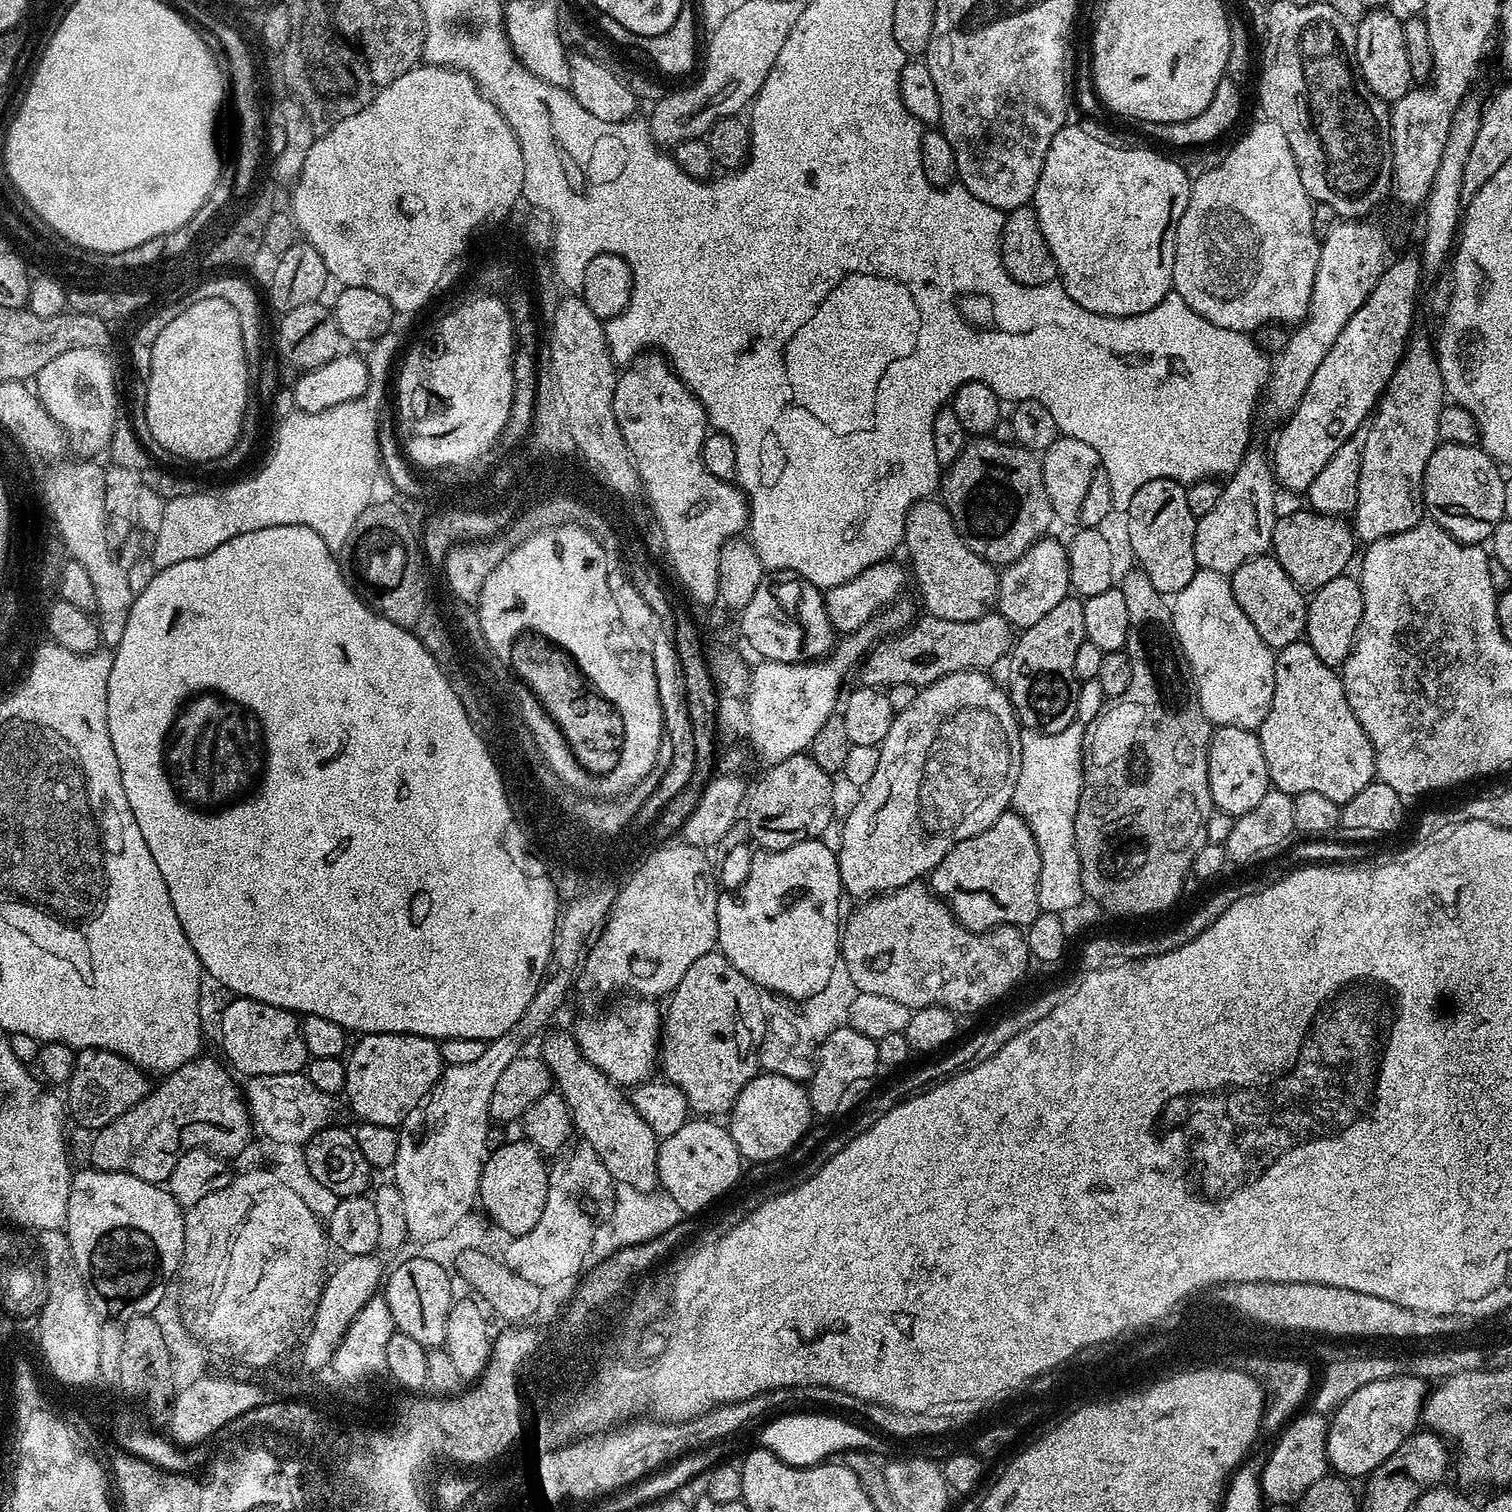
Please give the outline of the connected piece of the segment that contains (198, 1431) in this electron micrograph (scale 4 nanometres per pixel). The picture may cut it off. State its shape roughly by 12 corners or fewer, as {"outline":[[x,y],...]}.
{"outline":[[210,1375],[172,1402],[171,1439],[215,1437],[262,1403],[255,1383]]}

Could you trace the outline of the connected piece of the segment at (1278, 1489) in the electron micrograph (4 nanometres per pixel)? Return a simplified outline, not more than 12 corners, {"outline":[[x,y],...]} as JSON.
{"outline":[[1297,1415],[1261,1474],[1265,1501],[1291,1505],[1329,1471],[1328,1420]]}

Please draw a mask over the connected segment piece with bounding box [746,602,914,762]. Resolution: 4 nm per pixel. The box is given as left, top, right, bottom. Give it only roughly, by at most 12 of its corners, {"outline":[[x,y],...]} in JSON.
{"outline":[[903,602],[819,660],[761,659],[750,672],[750,744],[768,762],[807,753],[840,683],[882,634]]}

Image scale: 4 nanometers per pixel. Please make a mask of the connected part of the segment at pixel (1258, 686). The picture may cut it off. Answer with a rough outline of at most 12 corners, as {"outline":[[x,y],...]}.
{"outline":[[1201,568],[1170,607],[1202,714],[1259,730],[1276,652]]}

